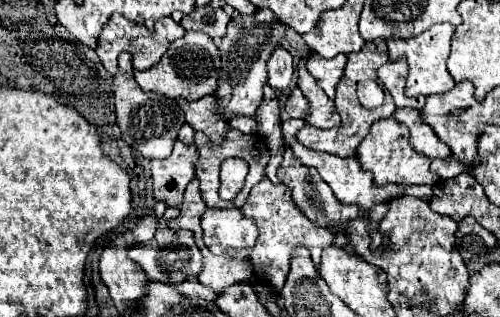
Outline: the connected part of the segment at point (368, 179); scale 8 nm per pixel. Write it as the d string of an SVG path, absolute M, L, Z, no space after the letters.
M289 119L289 121L283 123L281 129L283 129L285 145L291 147L293 155L295 155L301 163L305 163L307 167L315 167L315 169L319 171L319 175L321 175L321 177L325 179L325 183L333 189L335 197L337 197L341 203L345 203L345 205L347 205L347 203L355 203L355 205L359 205L361 209L371 209L373 205L385 203L387 199L391 199L391 197L395 195L395 187L393 187L393 185L375 187L371 173L361 169L357 157L341 159L341 157L335 157L335 155L329 155L329 153L319 153L319 151L311 151L311 149L307 149L307 147L303 147L303 145L297 141L297 137L295 137L295 133L297 133L301 127L303 127L303 121L299 121L299 119Z

